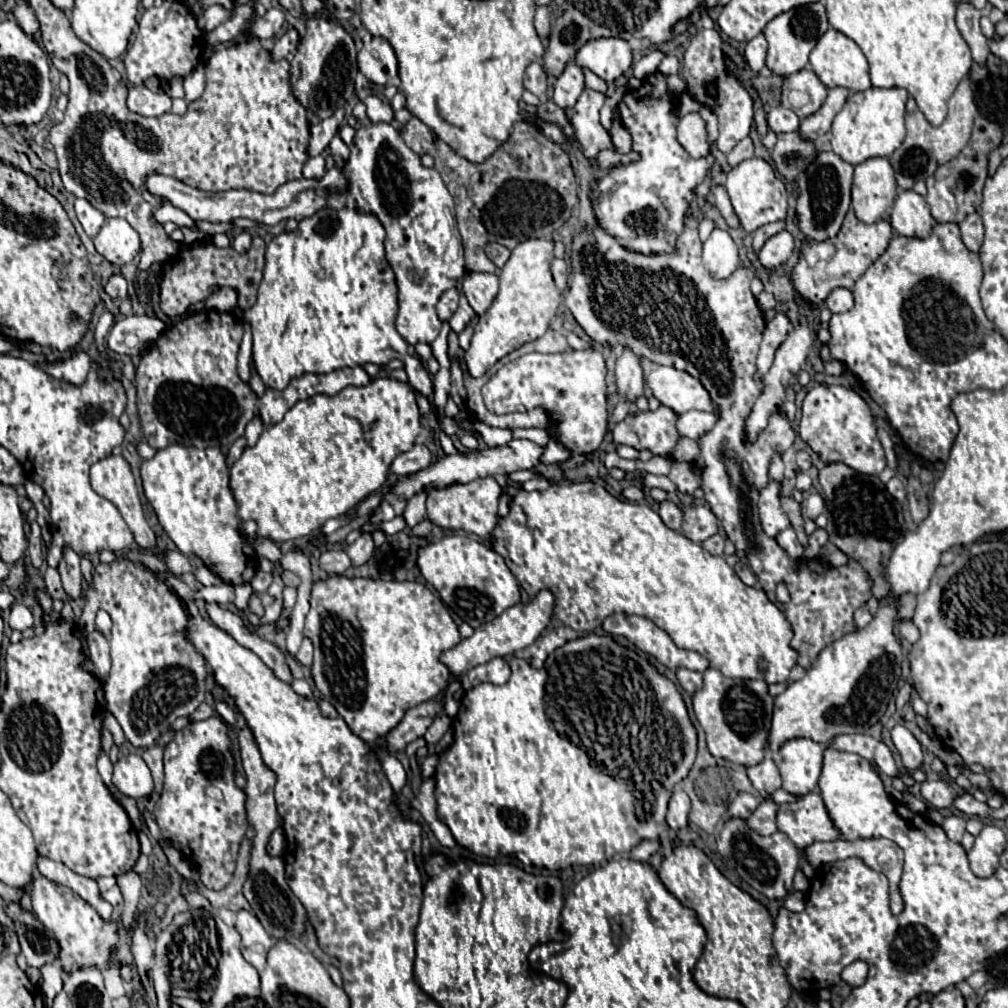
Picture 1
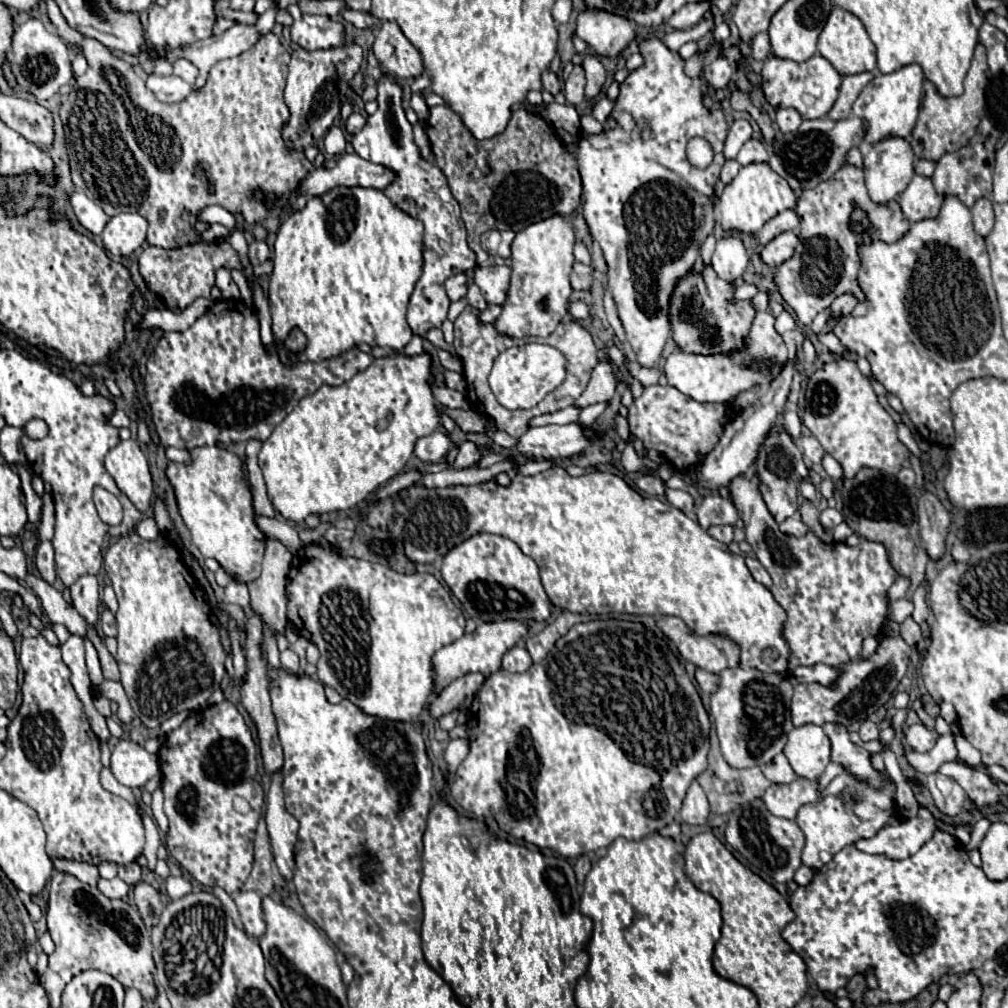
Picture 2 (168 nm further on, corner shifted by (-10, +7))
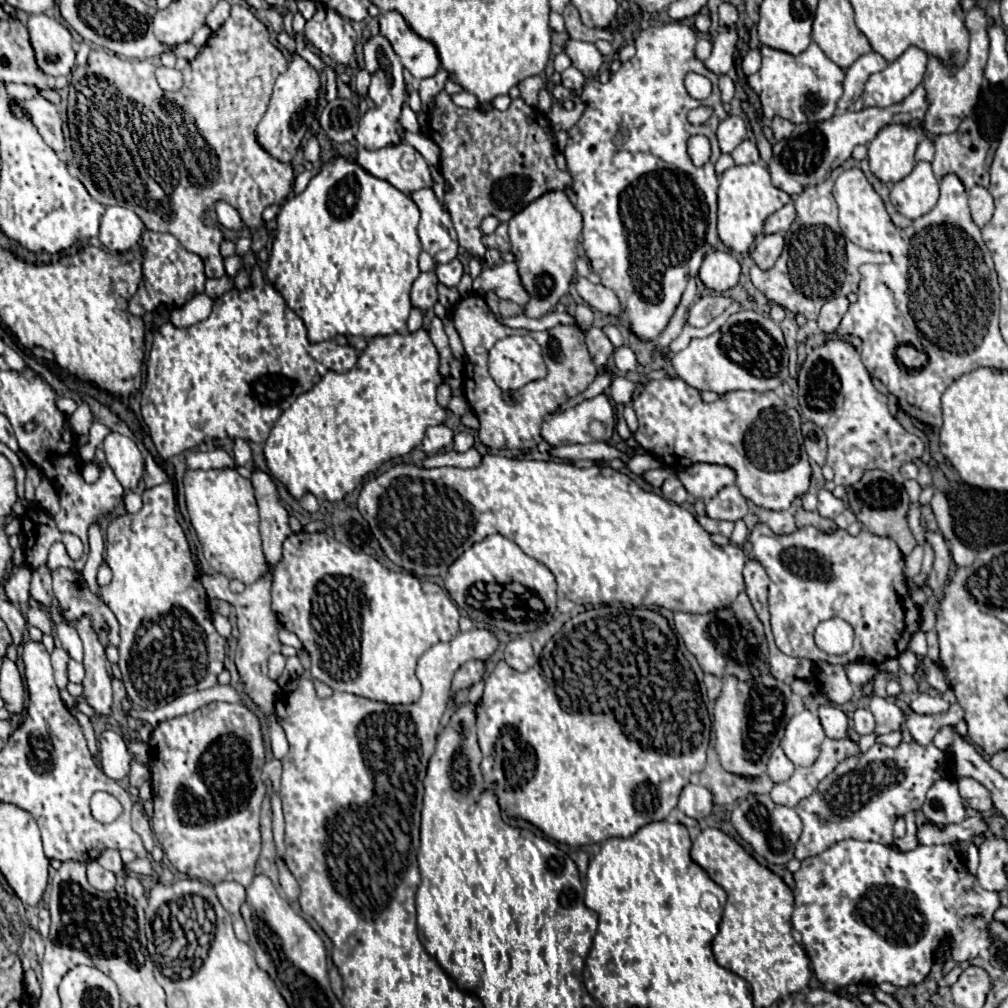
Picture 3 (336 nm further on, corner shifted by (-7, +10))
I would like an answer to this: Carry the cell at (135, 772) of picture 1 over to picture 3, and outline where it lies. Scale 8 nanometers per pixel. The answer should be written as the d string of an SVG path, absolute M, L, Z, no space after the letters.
M106 730L100 736L100 760L104 764L104 774L112 780L124 780L130 774L130 762L134 754L130 752L122 734Z

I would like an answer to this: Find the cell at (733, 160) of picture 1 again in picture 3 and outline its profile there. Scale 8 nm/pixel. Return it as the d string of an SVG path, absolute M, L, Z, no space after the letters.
M744 140L734 152L732 152L732 158L736 164L750 164L750 162L760 162L760 154L758 154L758 148L752 140Z

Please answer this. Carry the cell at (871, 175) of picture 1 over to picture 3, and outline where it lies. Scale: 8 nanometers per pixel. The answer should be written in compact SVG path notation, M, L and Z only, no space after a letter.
M890 124L878 132L868 144L868 162L872 174L884 182L894 184L912 172L914 152L918 146L918 132L910 124Z

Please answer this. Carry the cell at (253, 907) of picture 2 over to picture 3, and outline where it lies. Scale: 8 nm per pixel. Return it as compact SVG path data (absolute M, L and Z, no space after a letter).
M220 882L214 886L214 890L226 910L240 910L240 904L244 904L246 888L236 882Z

